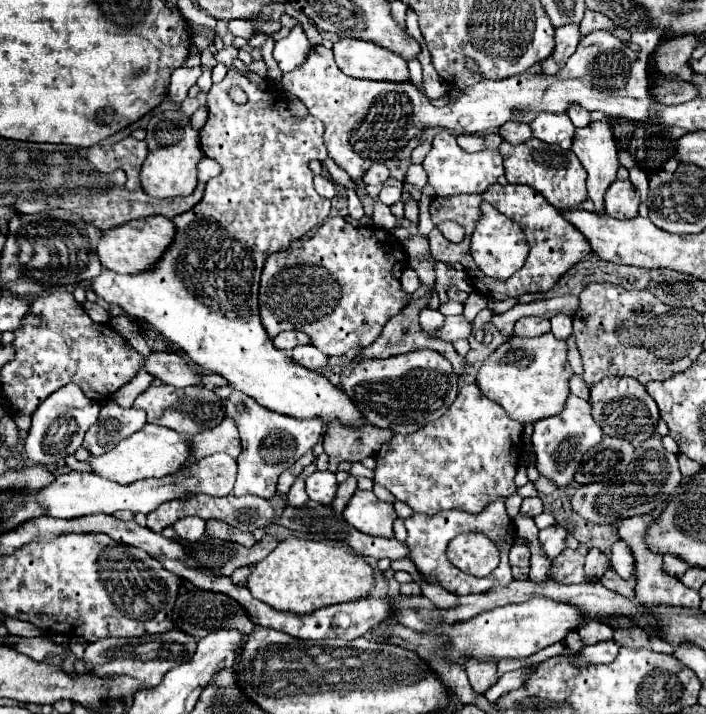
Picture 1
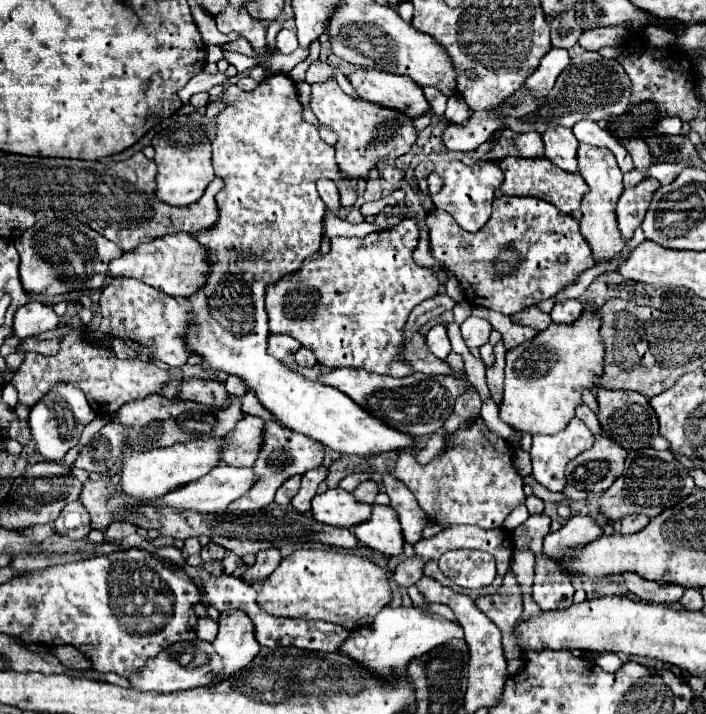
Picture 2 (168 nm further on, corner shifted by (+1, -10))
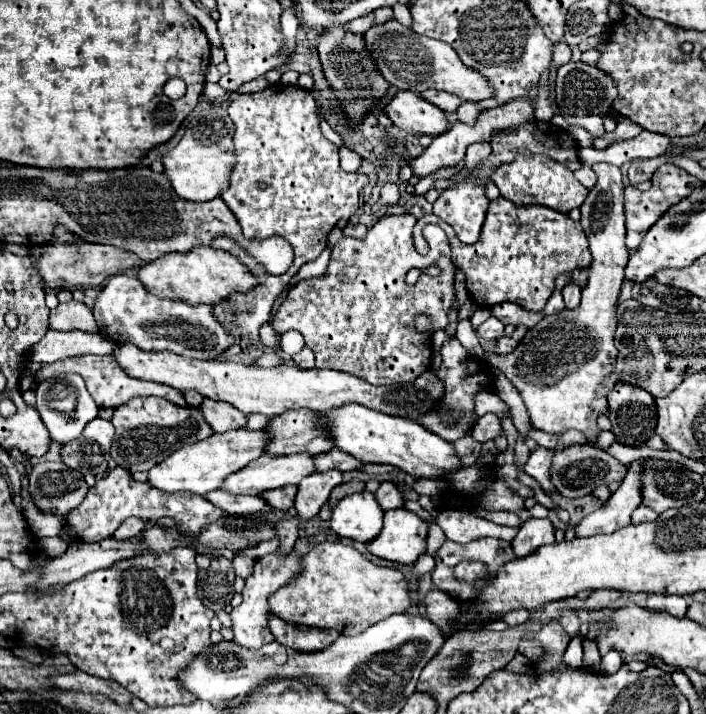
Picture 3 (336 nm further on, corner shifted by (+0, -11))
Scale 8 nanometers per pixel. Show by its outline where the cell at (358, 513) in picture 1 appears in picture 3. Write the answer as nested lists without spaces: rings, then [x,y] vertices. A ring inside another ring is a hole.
[[[404,507],[384,513],[384,527],[378,537],[366,543],[366,549],[382,559],[412,565],[426,551],[428,525]]]

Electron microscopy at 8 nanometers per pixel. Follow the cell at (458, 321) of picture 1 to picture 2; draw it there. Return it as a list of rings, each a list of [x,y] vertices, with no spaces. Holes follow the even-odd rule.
[[[469,316],[461,324],[461,334],[463,334],[463,340],[469,348],[479,348],[479,346],[487,344],[491,330],[493,330],[491,324],[483,318],[477,318],[477,316]]]

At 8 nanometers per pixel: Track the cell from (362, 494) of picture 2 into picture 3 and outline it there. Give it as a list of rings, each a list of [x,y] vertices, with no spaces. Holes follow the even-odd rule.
[[[390,481],[380,483],[380,487],[378,487],[378,491],[374,493],[374,497],[376,497],[376,503],[378,503],[384,511],[386,511],[386,509],[396,509],[396,507],[402,507],[402,505],[404,505],[398,489],[396,489],[394,483],[390,483]]]

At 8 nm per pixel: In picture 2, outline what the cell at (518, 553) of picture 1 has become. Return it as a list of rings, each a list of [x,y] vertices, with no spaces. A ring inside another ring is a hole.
[[[509,570],[503,578],[501,588],[495,594],[481,596],[475,600],[475,606],[495,624],[503,634],[503,648],[505,660],[521,658],[521,650],[513,646],[513,626],[521,620],[523,604],[521,604],[521,590],[515,580],[515,574]]]

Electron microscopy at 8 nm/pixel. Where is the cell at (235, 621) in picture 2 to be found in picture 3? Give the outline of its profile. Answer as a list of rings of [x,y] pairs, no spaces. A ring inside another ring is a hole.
[[[294,551],[288,557],[278,557],[276,553],[270,553],[266,557],[260,557],[254,565],[252,575],[246,579],[244,591],[242,591],[242,603],[238,607],[232,609],[230,619],[232,619],[232,633],[234,633],[234,643],[246,649],[260,649],[262,645],[274,641],[274,637],[270,635],[268,629],[268,597],[278,591],[278,587],[286,585],[296,573],[300,571],[300,555],[296,555]]]

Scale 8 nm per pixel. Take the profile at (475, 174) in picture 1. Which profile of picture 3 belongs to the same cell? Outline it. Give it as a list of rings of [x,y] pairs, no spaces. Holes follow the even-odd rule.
[[[462,181],[442,191],[434,201],[434,215],[452,225],[462,243],[476,243],[480,237],[480,229],[490,205],[490,199],[484,195],[486,185],[486,181]]]

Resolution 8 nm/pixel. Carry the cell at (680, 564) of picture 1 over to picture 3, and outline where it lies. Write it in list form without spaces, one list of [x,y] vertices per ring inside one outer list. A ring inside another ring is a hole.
[[[650,593],[646,599],[648,607],[654,607],[658,611],[668,611],[670,615],[678,615],[684,617],[686,615],[686,607],[688,601],[684,597],[678,595],[658,595],[658,593]]]

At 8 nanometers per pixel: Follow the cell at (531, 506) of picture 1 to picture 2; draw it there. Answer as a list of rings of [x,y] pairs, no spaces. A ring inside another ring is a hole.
[[[547,514],[529,516],[519,528],[513,532],[513,546],[517,550],[531,550],[535,556],[543,552],[543,538],[549,534],[551,518]]]

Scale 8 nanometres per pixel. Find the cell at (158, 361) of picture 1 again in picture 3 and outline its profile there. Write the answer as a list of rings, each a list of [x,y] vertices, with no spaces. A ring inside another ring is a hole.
[[[204,399],[200,405],[200,411],[216,433],[224,433],[230,429],[242,429],[246,425],[246,415],[242,415],[242,411],[238,411],[234,405],[224,403],[224,401]]]

